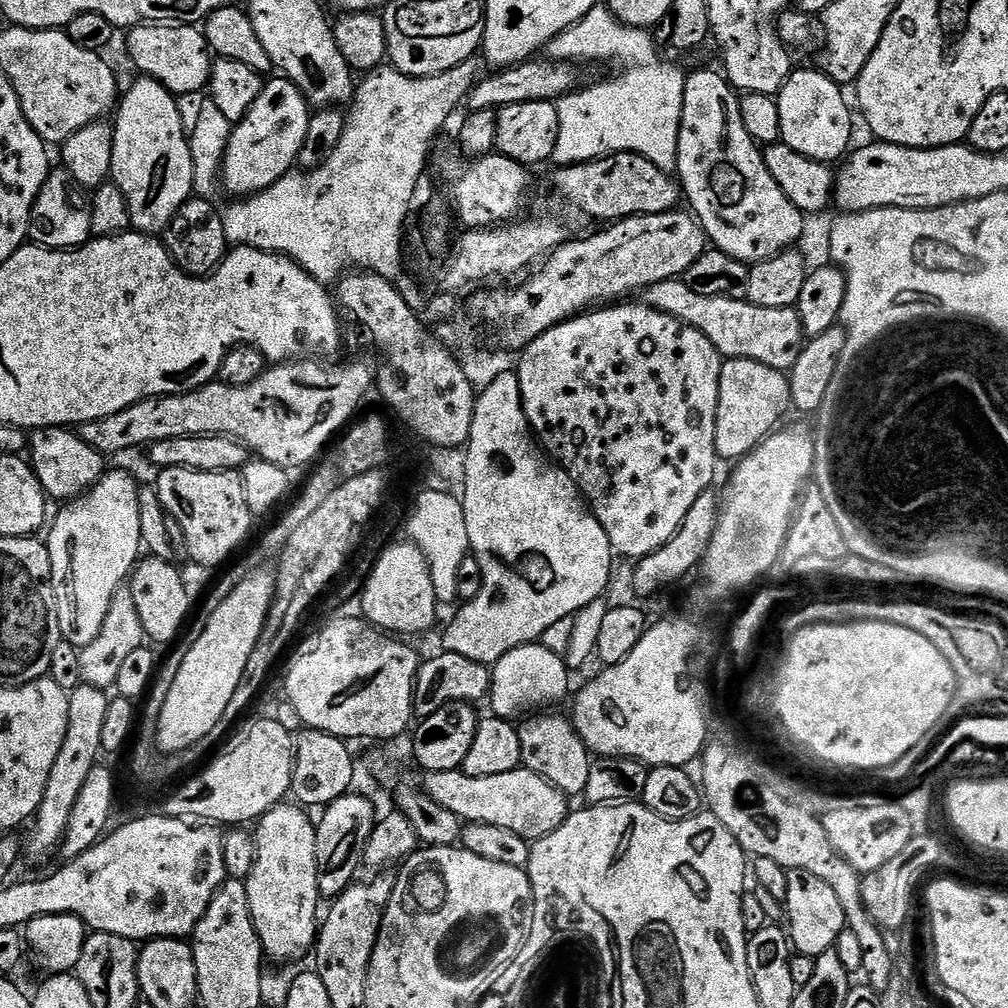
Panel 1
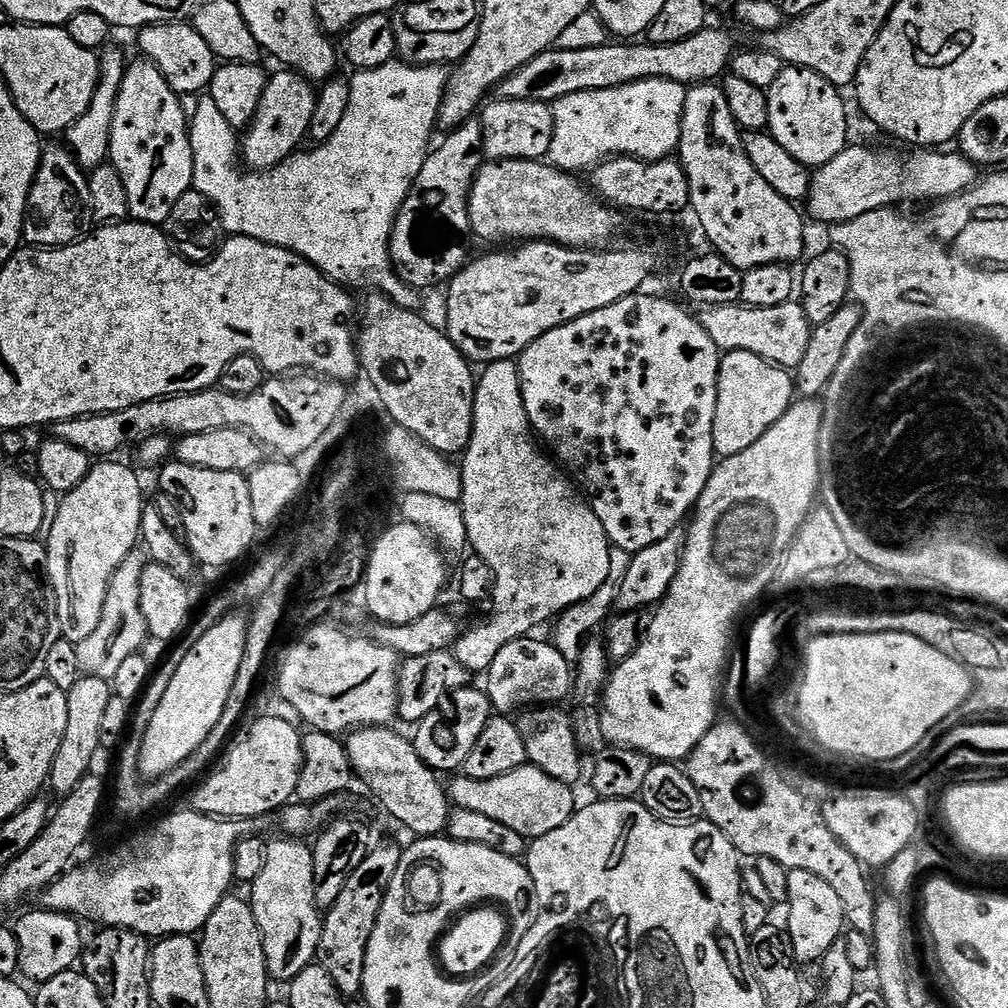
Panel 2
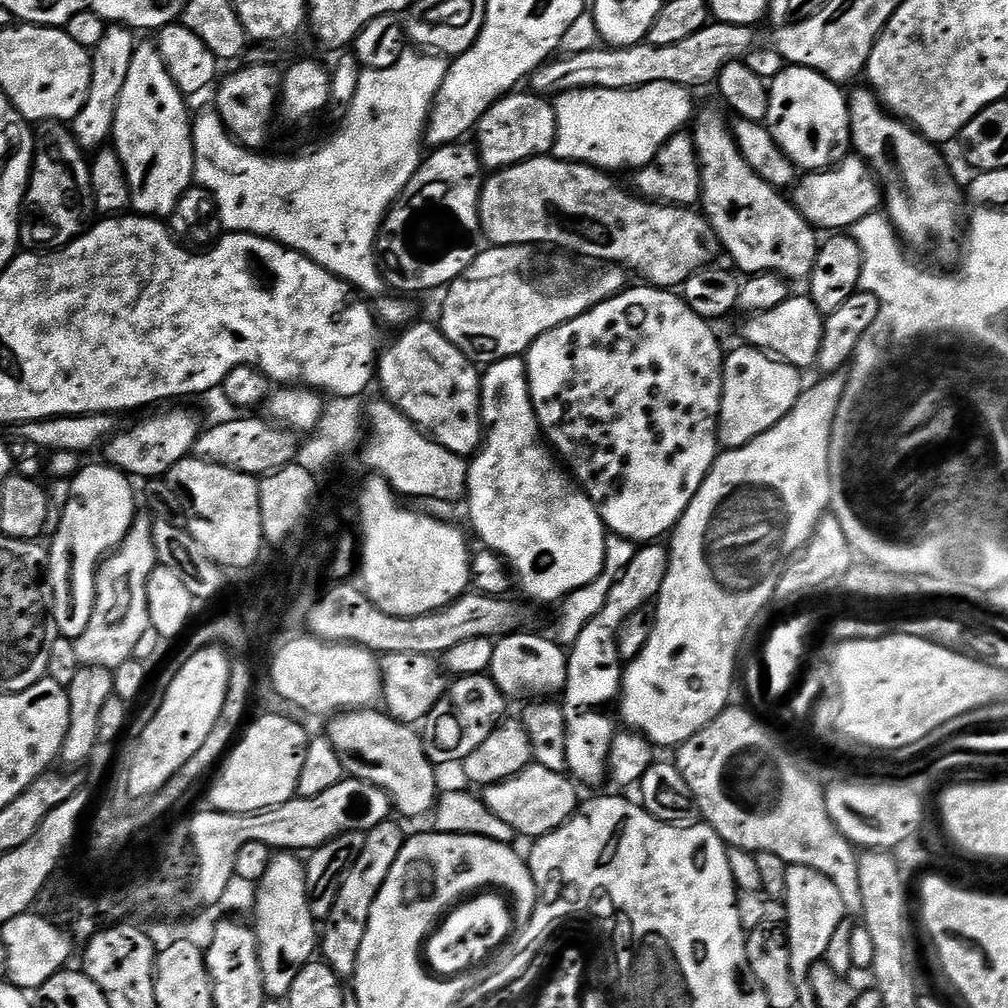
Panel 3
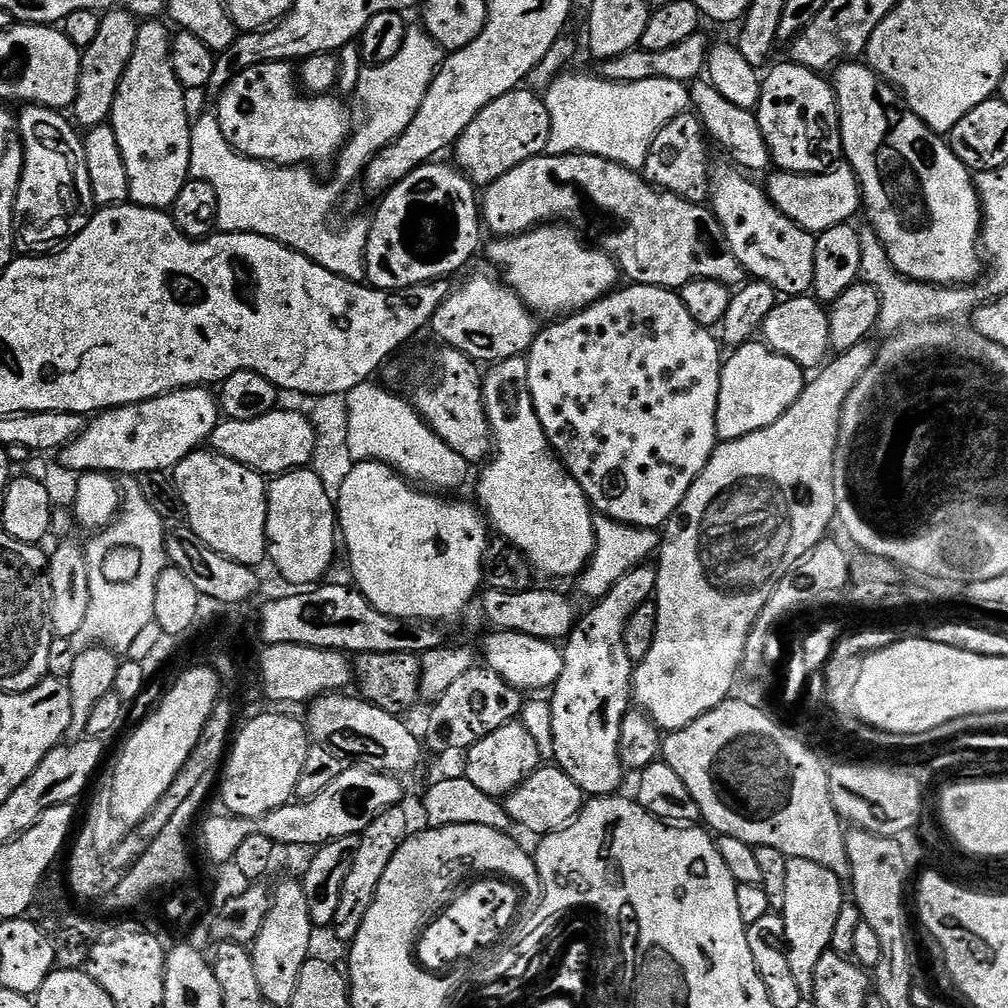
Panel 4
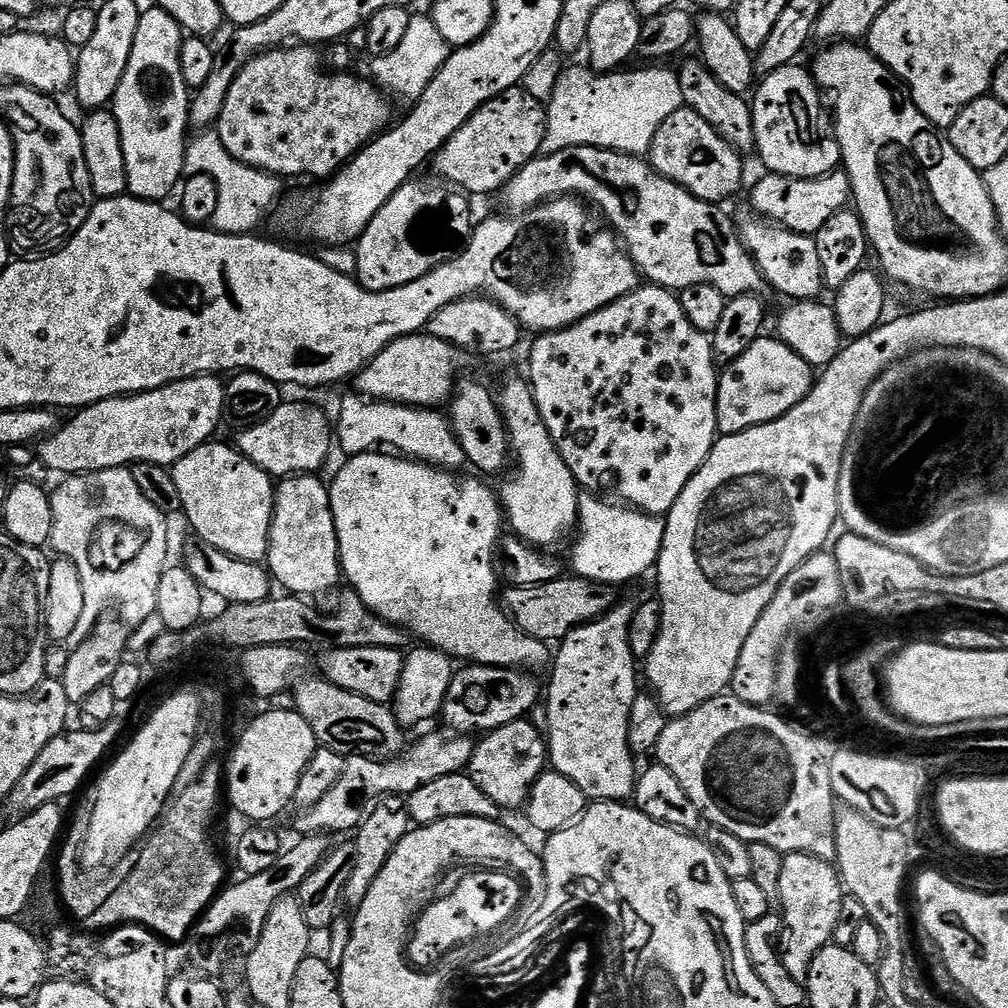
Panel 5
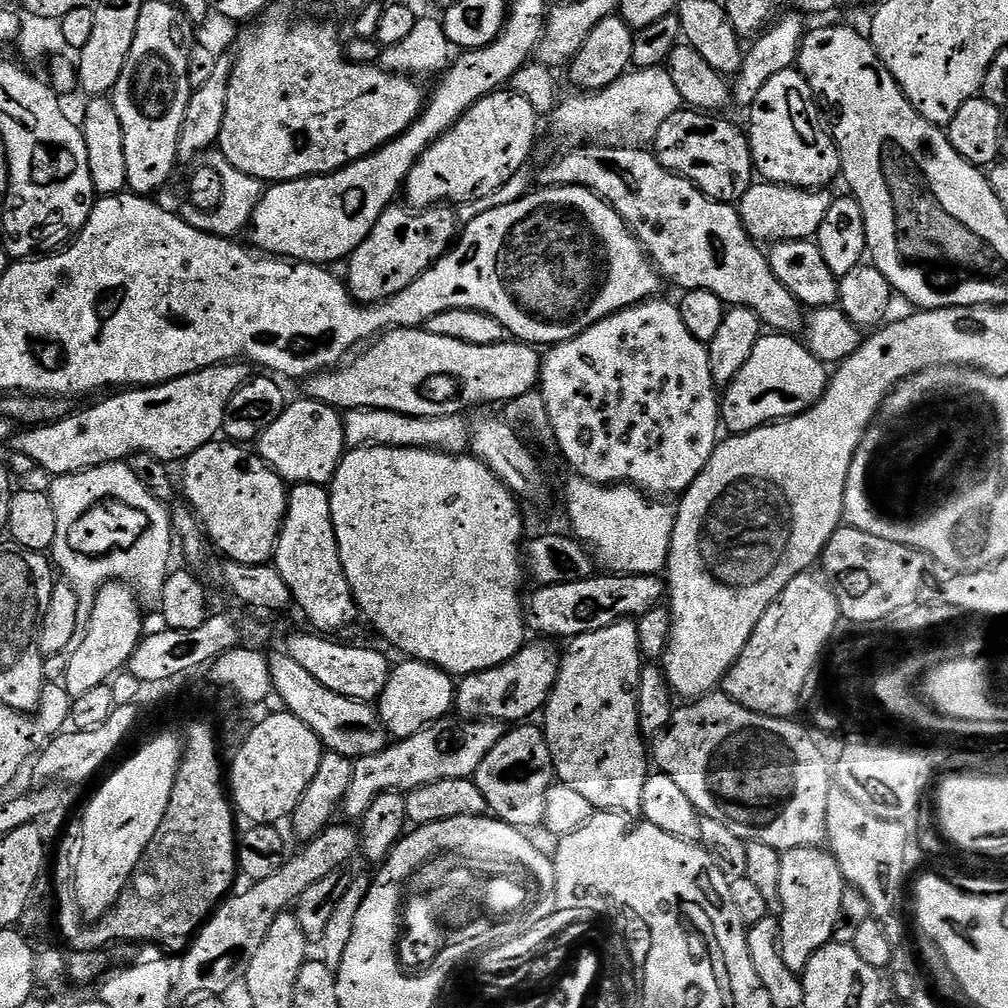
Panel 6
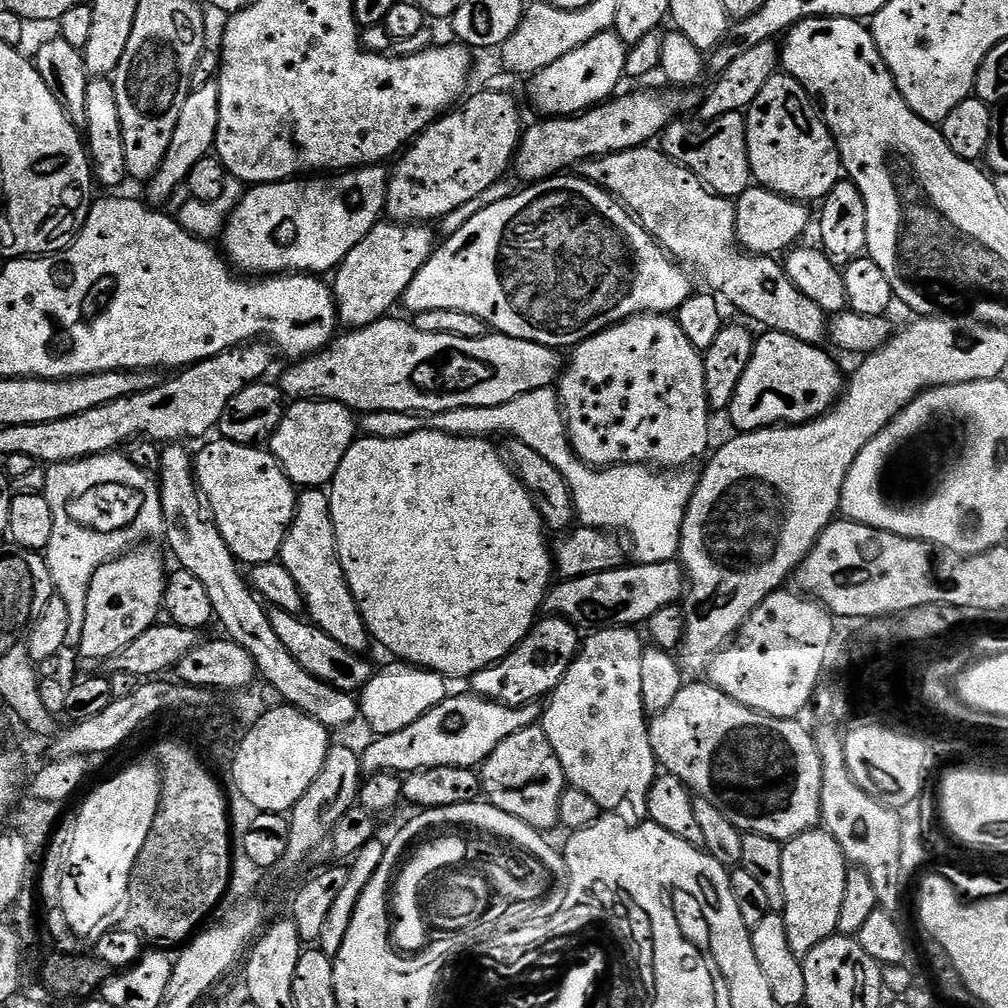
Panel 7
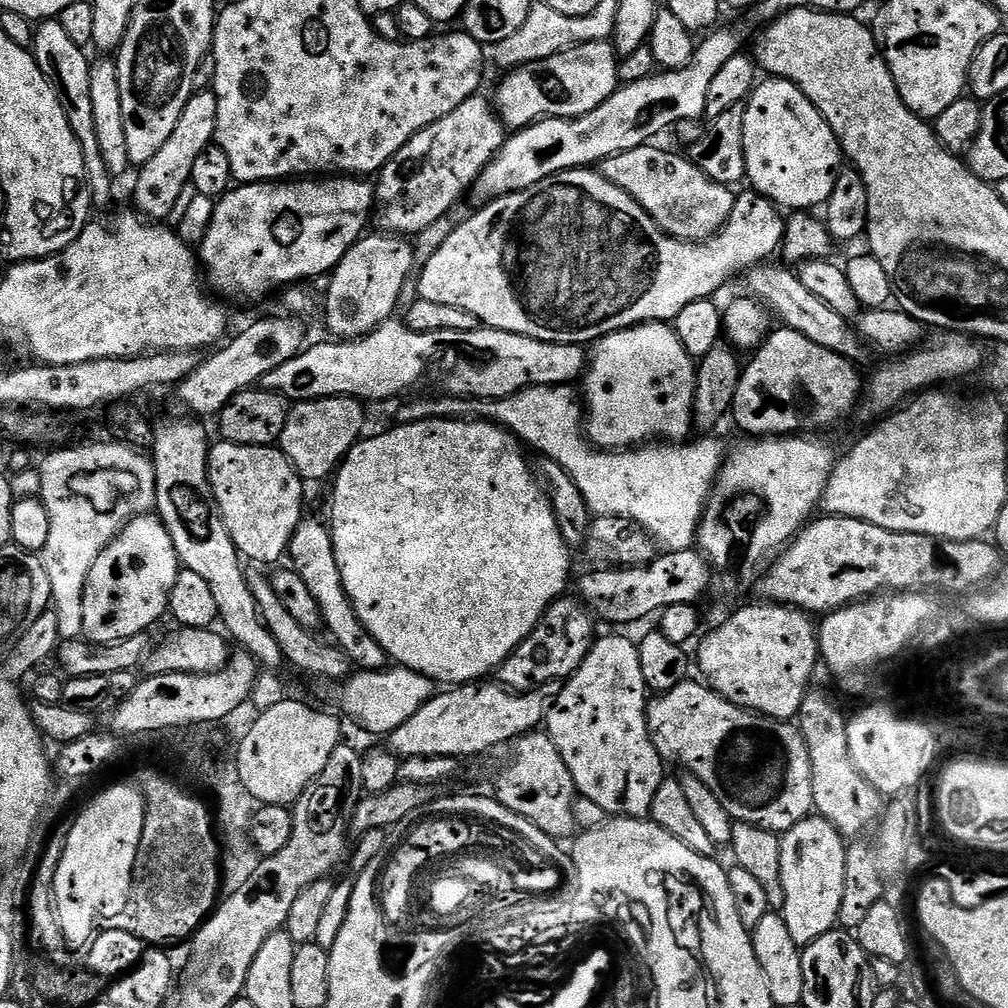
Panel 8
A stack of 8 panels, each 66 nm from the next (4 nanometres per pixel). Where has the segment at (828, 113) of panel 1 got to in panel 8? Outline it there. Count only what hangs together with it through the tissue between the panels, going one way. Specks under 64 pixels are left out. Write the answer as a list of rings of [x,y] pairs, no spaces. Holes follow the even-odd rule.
[[[764,78],[755,85],[744,104],[742,142],[751,191],[765,196],[781,210],[816,210],[812,208],[827,205],[842,167],[840,144],[826,118],[822,118],[814,102],[802,94],[797,84]],[[802,138],[808,142],[808,148],[804,148]]]

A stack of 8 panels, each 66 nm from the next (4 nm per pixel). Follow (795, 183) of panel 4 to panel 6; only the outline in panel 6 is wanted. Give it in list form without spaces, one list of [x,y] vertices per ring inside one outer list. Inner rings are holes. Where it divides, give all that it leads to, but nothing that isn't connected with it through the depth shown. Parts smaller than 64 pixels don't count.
[[[753,182],[740,200],[738,209],[741,222],[748,235],[756,242],[783,242],[786,240],[812,240],[826,218],[834,199],[828,190],[792,188],[789,184]]]

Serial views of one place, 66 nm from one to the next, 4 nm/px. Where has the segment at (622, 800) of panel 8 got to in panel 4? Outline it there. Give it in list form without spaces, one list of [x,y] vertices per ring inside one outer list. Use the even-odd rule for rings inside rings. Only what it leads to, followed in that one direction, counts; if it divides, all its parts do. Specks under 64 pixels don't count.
[[[641,565],[627,572],[622,579],[601,597],[585,617],[577,621],[575,628],[566,638],[563,647],[563,668],[558,682],[553,685],[550,696],[554,729],[554,756],[557,767],[574,779],[575,784],[586,796],[615,795],[621,788],[624,769],[618,758],[618,737],[621,733],[622,718],[632,704],[632,674],[634,661],[626,654],[624,623],[638,607],[649,603],[656,591],[656,571],[649,565]]]

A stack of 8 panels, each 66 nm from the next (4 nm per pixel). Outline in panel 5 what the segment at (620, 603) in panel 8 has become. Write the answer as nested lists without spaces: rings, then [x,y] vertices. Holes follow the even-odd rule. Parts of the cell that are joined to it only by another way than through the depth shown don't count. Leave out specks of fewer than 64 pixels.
[[[561,578],[555,580],[553,584],[543,584],[537,588],[514,588],[511,586],[505,587],[505,592],[502,592],[502,607],[510,617],[513,624],[520,631],[528,636],[534,637],[536,640],[545,642],[560,642],[568,635],[568,632],[575,630],[583,624],[588,624],[594,620],[607,615],[612,608],[618,603],[618,597],[615,596],[613,589],[606,584],[597,584],[589,582],[583,578]]]

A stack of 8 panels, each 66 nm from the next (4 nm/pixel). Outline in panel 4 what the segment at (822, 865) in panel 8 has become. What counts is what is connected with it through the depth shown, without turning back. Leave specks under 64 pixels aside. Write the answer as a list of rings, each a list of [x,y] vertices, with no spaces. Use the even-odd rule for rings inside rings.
[[[789,859],[786,866],[786,906],[782,913],[784,942],[790,970],[805,1002],[814,1001],[814,970],[818,970],[818,958],[831,949],[834,922],[838,922],[838,914],[846,902],[846,888],[840,884],[843,884],[841,877],[818,862]]]

